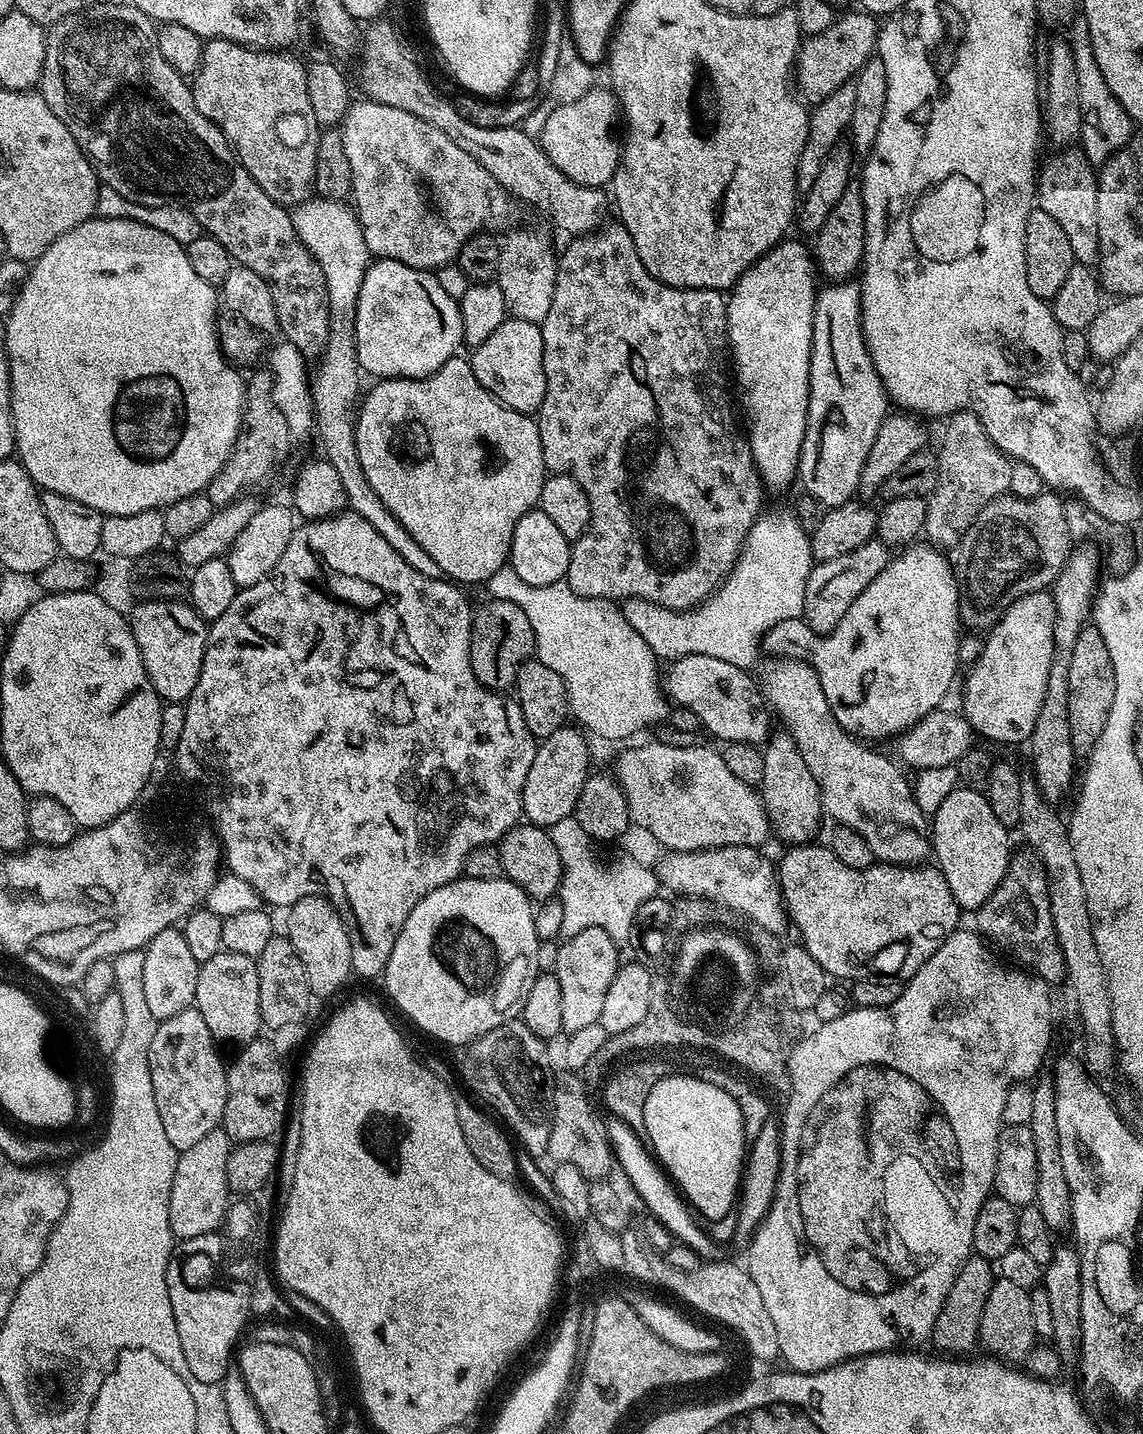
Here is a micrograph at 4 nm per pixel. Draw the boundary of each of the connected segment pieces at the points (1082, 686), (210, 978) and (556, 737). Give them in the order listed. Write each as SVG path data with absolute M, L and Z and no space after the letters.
M1085 626L1074 642L1074 654L1070 654L1070 722L1072 743L1091 746L1102 734L1110 706L1114 702L1114 666L1110 662L1110 650L1102 642L1102 634L1095 626Z
M220 951L200 966L196 987L195 1008L206 1018L210 1034L217 1045L243 1046L257 1039L262 1032L258 1006L258 970L255 959L246 954Z
M559 728L545 740L539 741L530 774L526 774L526 786L522 790L522 816L527 823L549 829L562 818L573 815L583 784L590 775L585 733L576 728Z

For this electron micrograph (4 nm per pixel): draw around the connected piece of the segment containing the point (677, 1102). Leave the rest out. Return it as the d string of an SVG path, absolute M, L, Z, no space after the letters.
M693 1074L686 1076L661 1075L650 1090L644 1107L646 1130L643 1135L650 1145L656 1160L662 1165L672 1183L682 1193L683 1199L703 1219L721 1219L737 1207L738 1193L741 1191L741 1173L744 1171L746 1141L742 1130L742 1110L740 1101L704 1078Z

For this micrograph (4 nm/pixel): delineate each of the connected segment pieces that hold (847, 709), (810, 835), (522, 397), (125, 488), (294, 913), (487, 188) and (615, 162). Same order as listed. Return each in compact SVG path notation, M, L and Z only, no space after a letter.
M916 542L905 547L888 561L886 570L854 598L854 606L846 610L842 622L827 634L815 632L802 618L786 618L762 638L762 648L769 657L785 660L807 660L822 682L822 694L834 710L834 718L851 736L864 742L895 738L914 726L926 714L937 711L956 680L956 668L961 667L959 642L960 591L956 585L953 565L939 547L928 542Z
M787 730L779 731L773 731L763 745L764 765L758 791L764 797L764 809L768 811L774 836L785 840L788 846L807 844L817 839L822 817L818 782L814 782L814 774L810 774L792 735Z
M505 318L502 326L498 326L482 346L471 349L470 359L474 378L482 382L495 400L501 400L506 407L519 412L539 413L542 398L546 398L546 370L542 362L542 330L539 324Z
M109 216L87 220L78 226L74 226L74 230L62 234L62 238L55 240L40 255L39 260L29 267L26 282L2 324L2 330L6 334L6 350L8 351L8 365L10 366L10 410L12 411L12 425L16 435L14 452L20 463L24 465L25 470L30 474L30 478L36 483L37 488L44 492L62 494L66 498L74 498L74 502L82 502L82 506L90 506L94 510L104 513L105 516L138 514L142 510L150 510L151 508L163 510L169 504L178 502L182 498L190 498L194 493L204 492L207 489L209 482L214 478L214 474L218 474L218 470L222 470L229 454L232 453L236 436L240 433L240 420L244 417L244 385L246 383L245 377L243 375L240 377L236 373L239 371L229 361L225 360L224 353L220 351L220 339L216 336L217 299L218 292L213 284L204 281L194 271L194 266L190 266L190 258L185 245L179 244L170 234L162 234L162 230L154 230L154 226L146 226L137 220L123 220Z
M307 896L294 902L286 916L288 941L302 962L302 970L306 970L313 997L334 995L347 982L348 976L353 975L350 934L338 910L325 896Z
M360 98L349 106L338 130L342 134L342 146L346 146L346 162L350 162L350 174L352 175L350 200L354 205L356 215L360 218L362 238L366 238L366 246L373 257L381 260L397 260L411 268L435 270L441 268L444 264L453 263L459 257L462 248L468 244L473 236L483 233L485 230L492 234L500 234L505 230L512 230L517 227L516 207L518 207L518 204L509 195L507 189L503 188L491 176L490 171L486 170L485 166L480 165L470 154L466 154L461 147L456 146L454 141L451 141L446 134L435 129L430 123L424 122L422 118L415 117L414 114L410 114L406 110L395 109L394 106L380 105L376 101Z
M595 86L582 98L576 102L567 103L559 106L554 114L550 115L542 129L542 134L538 139L540 149L574 182L582 186L603 189L611 181L620 164L621 145L612 137L612 115L617 115L618 104L614 99L613 93L607 87Z

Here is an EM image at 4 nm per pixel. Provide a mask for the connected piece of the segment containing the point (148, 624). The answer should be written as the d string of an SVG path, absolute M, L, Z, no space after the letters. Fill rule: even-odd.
M183 599L142 600L130 613L134 642L142 654L142 666L164 702L184 702L198 682L208 641L208 624L191 603Z

